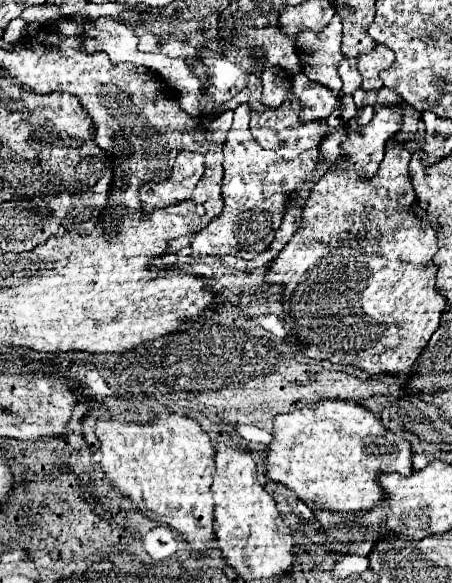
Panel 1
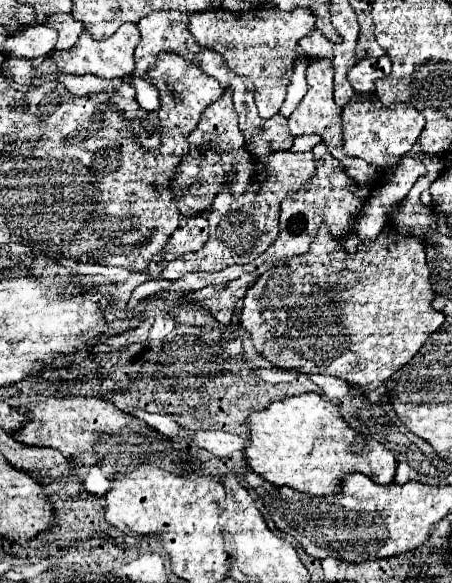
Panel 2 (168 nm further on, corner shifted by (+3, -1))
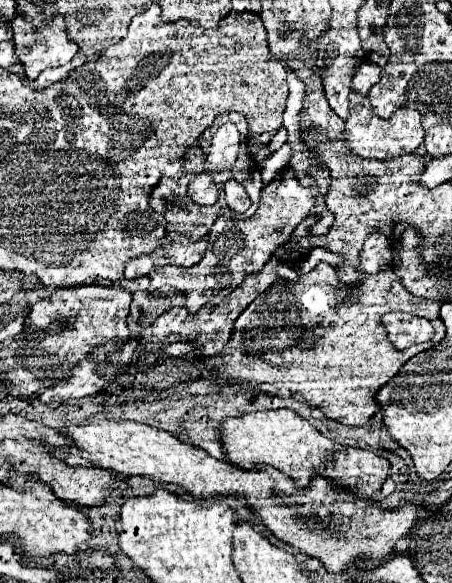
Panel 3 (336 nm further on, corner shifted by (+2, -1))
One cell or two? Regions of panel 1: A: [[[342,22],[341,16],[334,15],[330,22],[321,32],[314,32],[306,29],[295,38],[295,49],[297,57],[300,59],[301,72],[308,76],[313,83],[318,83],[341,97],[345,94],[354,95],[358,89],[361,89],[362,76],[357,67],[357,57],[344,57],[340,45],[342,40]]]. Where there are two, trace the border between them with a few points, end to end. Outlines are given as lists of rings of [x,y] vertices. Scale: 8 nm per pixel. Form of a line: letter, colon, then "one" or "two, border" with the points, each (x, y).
A: two, border (344, 57), (338, 63), (338, 74), (342, 83), (341, 95)

